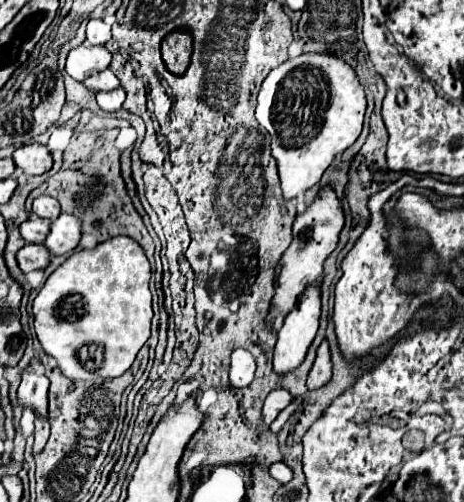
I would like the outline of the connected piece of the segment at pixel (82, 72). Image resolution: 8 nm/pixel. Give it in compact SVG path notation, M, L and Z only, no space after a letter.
M79 45L69 51L65 69L73 79L85 81L89 75L97 75L103 69L107 69L109 63L111 63L111 53L103 45L101 47Z

